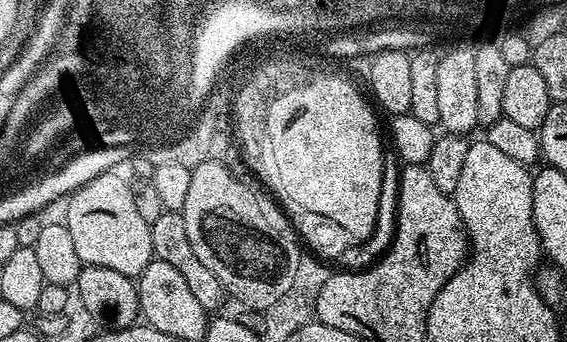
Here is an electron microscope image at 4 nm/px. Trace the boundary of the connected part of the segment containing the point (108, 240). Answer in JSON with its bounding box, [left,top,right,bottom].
[66,171,154,278]

